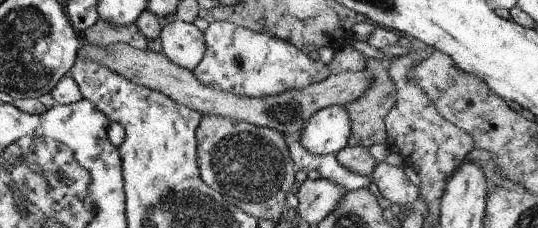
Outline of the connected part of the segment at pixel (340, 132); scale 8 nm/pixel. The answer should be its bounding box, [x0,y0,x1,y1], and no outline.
[300,105,351,155]

